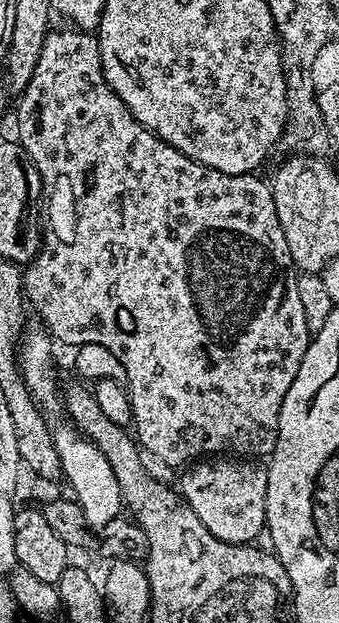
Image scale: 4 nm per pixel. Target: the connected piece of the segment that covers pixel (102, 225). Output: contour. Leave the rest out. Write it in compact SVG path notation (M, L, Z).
M74 26L63 27L67 28L56 27L48 32L45 42L41 46L41 58L37 58L37 70L33 70L33 78L29 78L22 96L18 97L17 100L17 104L19 104L19 136L17 135L17 140L18 143L23 145L23 151L26 152L27 157L31 159L31 163L35 166L37 180L41 185L42 199L43 196L47 199L47 224L45 222L45 227L42 229L42 249L21 272L26 303L30 307L31 304L35 307L36 314L43 319L41 321L42 327L49 333L52 341L59 343L60 340L63 344L71 344L70 346L100 344L105 346L105 350L109 350L109 354L113 354L113 358L117 358L121 362L121 366L125 366L126 387L129 389L131 398L133 432L144 453L156 455L157 458L163 459L172 470L178 469L178 464L184 463L183 465L186 465L188 462L198 461L208 454L234 454L239 458L270 457L279 433L281 402L285 402L285 394L289 394L289 386L293 386L293 378L297 378L297 370L301 370L301 358L305 358L305 350L311 343L313 335L312 329L307 329L307 308L303 305L302 294L299 293L298 278L300 279L300 277L297 275L293 258L289 254L289 242L285 242L285 234L281 230L281 222L277 218L277 206L273 202L271 185L266 179L264 181L258 180L260 177L255 174L246 176L221 174L221 170L213 170L209 166L198 164L193 158L181 154L181 150L166 144L160 136L154 136L149 129L141 126L141 122L137 122L137 118L133 118L133 114L129 114L125 102L121 102L121 98L117 98L117 94L109 86L101 66L98 35Z

